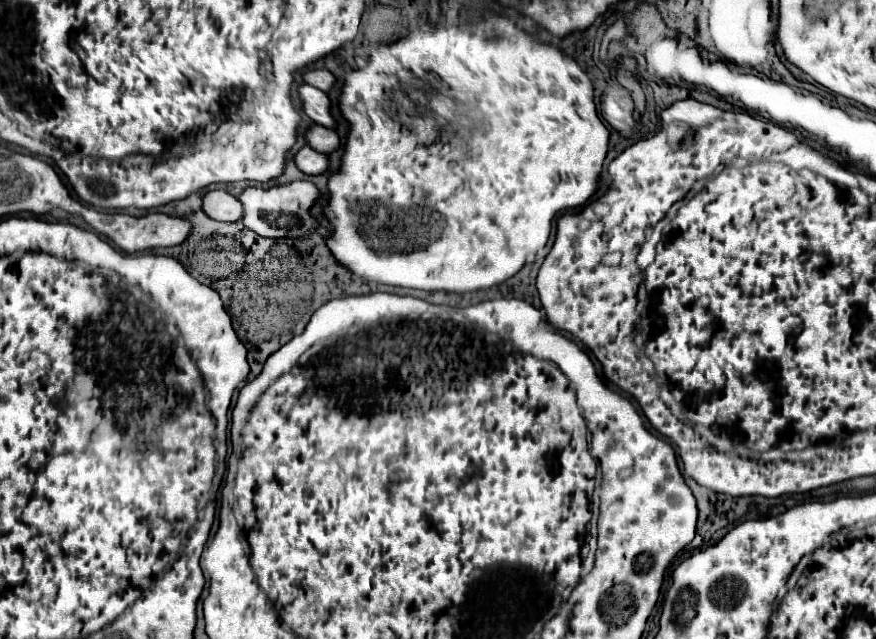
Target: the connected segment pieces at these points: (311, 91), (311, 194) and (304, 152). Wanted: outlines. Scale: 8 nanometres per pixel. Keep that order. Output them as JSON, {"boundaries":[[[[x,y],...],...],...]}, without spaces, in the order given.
{"boundaries":[[[[301,84],[299,86],[299,100],[301,100],[303,112],[307,118],[311,118],[313,122],[327,126],[327,128],[331,128],[335,124],[335,120],[331,116],[331,102],[323,90],[313,88],[309,84]]],[[[287,182],[287,184],[279,184],[279,186],[271,186],[267,190],[263,188],[245,188],[241,190],[241,194],[237,196],[245,208],[245,216],[241,218],[241,222],[267,238],[301,238],[303,230],[305,234],[317,226],[317,220],[311,216],[309,208],[311,204],[317,200],[319,192],[311,182]]],[[[303,146],[293,156],[293,160],[295,160],[295,166],[305,174],[321,174],[327,168],[327,156],[309,148],[309,146]]]]}

